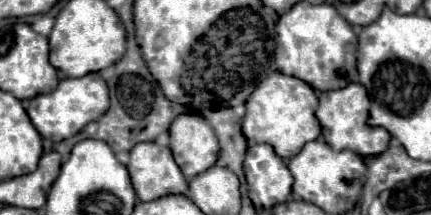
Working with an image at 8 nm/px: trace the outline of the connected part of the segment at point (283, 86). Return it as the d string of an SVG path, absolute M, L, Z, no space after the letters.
M271 72L249 96L247 114L243 118L243 134L249 144L269 144L277 156L291 158L299 154L307 142L321 136L321 124L317 122L315 110L317 96L309 84L281 72Z

